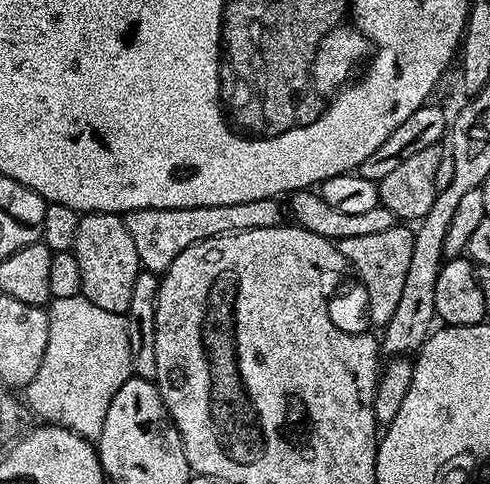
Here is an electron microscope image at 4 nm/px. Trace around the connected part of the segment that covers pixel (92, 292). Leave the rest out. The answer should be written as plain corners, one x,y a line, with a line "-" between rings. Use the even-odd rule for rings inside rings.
116,212
84,213
78,222
72,253
75,262
79,262
81,295
95,302
95,306
111,310
111,314
124,316
127,306
131,306
135,278
143,270
124,219

